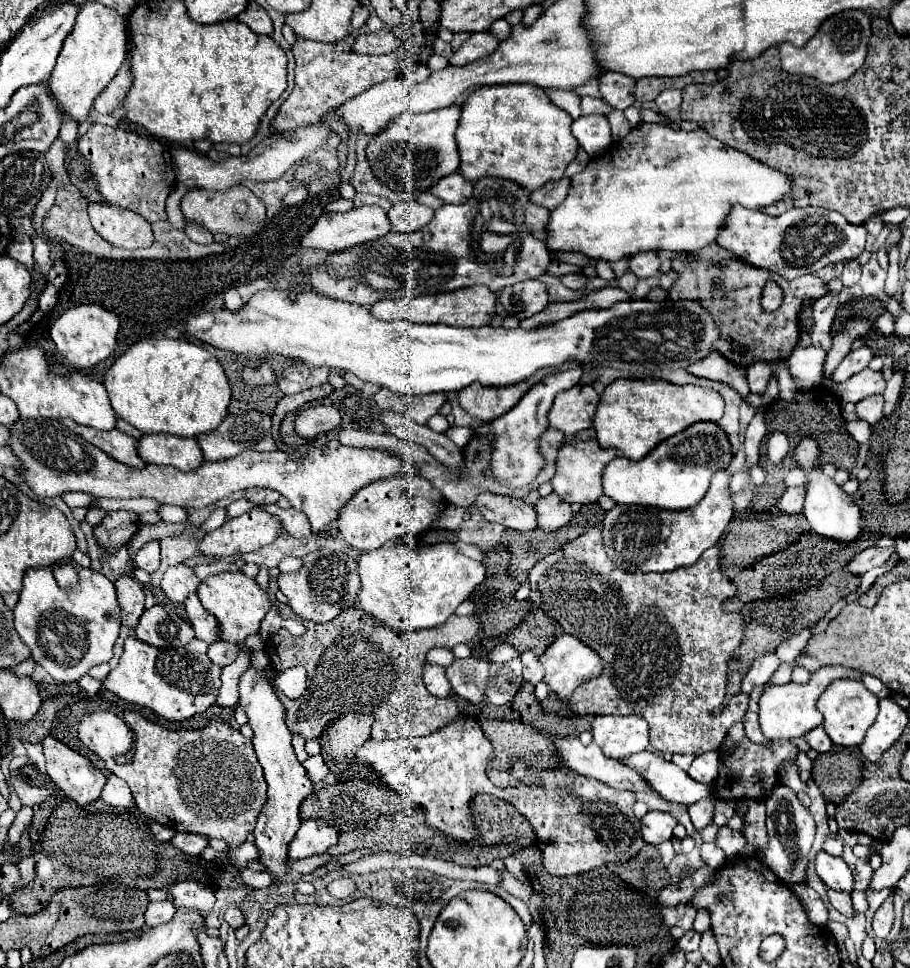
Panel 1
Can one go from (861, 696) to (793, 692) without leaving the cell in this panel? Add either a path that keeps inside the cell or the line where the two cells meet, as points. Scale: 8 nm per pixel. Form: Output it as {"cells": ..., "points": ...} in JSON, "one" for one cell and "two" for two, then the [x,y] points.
{"cells":"two","points":[[822,726],[824,721],[823,714],[816,706],[821,693],[834,680],[854,679],[855,681],[862,681]]}

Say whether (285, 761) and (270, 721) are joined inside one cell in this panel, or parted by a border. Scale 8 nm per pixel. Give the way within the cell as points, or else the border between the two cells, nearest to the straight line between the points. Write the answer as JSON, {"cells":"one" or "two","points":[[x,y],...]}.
{"cells":"one","points":[[273,741]]}

